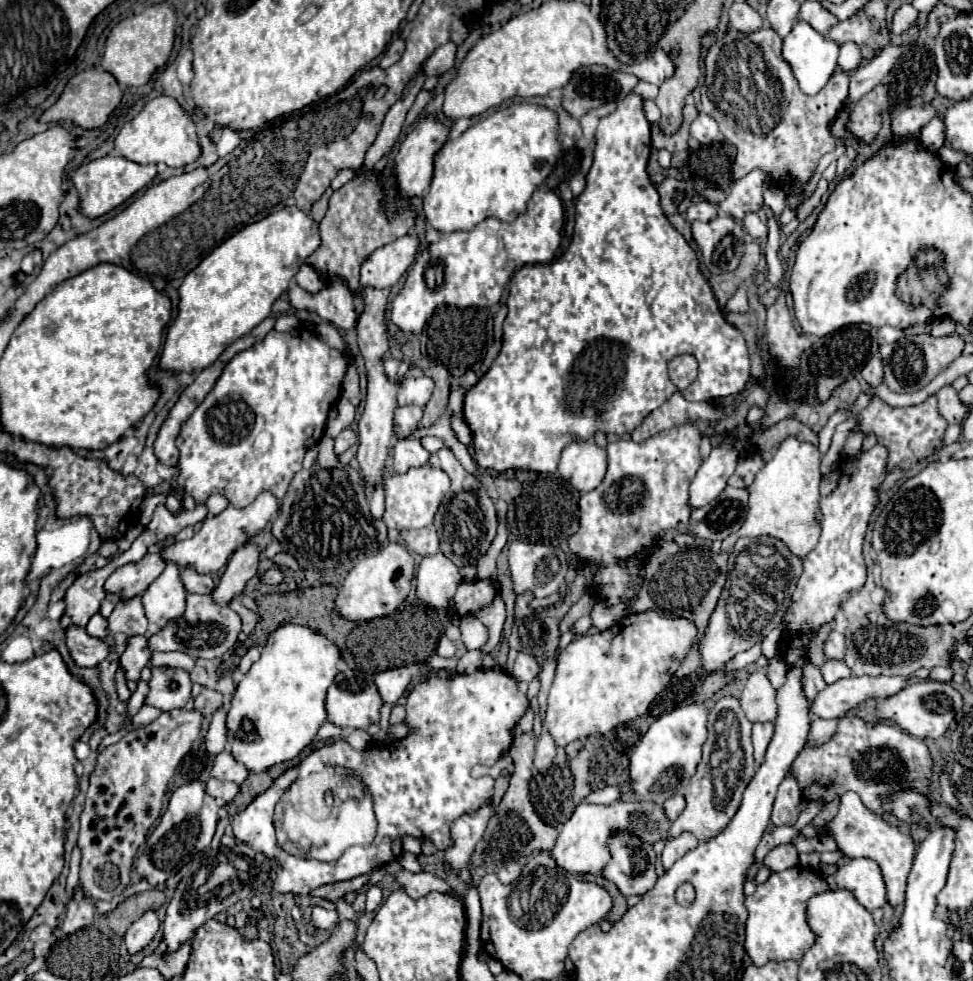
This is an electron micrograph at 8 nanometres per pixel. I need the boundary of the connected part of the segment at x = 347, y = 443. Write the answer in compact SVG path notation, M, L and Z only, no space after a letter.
M351 427L343 429L343 431L339 433L339 437L335 439L335 453L341 455L341 453L347 451L355 441L357 441L357 433L355 433Z

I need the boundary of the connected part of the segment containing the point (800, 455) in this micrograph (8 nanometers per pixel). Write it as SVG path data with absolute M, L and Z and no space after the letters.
M787 437L775 455L765 463L765 467L755 475L755 481L749 491L749 511L743 527L737 535L729 535L723 541L723 551L731 549L739 537L759 537L771 535L781 539L797 557L805 557L809 551L815 549L819 541L819 471L821 453L811 443L803 443L797 437Z

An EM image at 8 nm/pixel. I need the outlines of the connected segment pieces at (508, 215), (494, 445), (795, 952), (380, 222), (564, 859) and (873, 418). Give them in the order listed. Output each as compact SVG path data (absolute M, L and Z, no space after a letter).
M513 103L487 115L435 153L431 189L423 197L427 223L439 233L455 233L471 231L487 217L513 221L527 209L529 197L547 179L559 153L557 115L547 107Z
M635 93L627 95L623 101L619 101L617 109L605 117L601 117L601 123L597 127L597 145L595 145L595 157L593 165L587 173L587 187L585 191L575 199L575 233L571 239L571 245L567 251L551 261L551 263L539 263L539 265L525 265L519 269L509 283L509 299L507 307L509 313L503 323L503 347L499 355L493 359L489 371L465 393L463 401L463 419L471 429L473 445L475 445L475 461L483 469L493 469L497 473L503 473L507 469L525 469L525 471L537 471L537 473L551 473L559 465L559 455L565 445L573 441L587 441L597 431L603 433L631 433L651 411L661 407L675 391L677 387L671 383L667 373L667 363L677 355L693 355L699 363L699 375L697 379L683 391L683 395L689 401L707 401L715 397L727 397L735 395L745 389L745 383L749 381L751 373L751 361L749 351L745 345L745 339L739 329L729 325L717 305L717 299L707 283L707 279L699 271L699 261L691 245L685 241L685 237L667 221L661 205L659 205L659 193L655 185L649 179L647 173L647 159L651 149L651 125L645 119L643 111L643 99Z
M791 867L781 873L773 873L765 883L757 885L755 893L745 899L747 907L747 935L745 951L755 965L765 965L767 961L799 961L803 953L815 943L815 935L807 925L805 903L811 895L827 889L827 881L817 877L815 871L803 867Z
M359 173L353 181L349 181L347 185L343 185L341 189L337 189L331 199L329 199L329 211L323 217L323 221L319 223L319 231L321 231L321 245L305 259L307 265L315 267L319 271L319 275L323 277L323 281L327 281L329 277L341 277L349 283L351 291L359 291L359 269L361 263L379 247L393 243L395 239L407 235L407 231L413 227L415 215L413 211L405 209L399 211L391 217L383 217L379 213L379 201L381 201L383 193L381 193L381 185L375 177L371 177L369 173Z
M631 801L631 803L609 805L609 807L581 803L573 811L573 815L563 823L551 855L557 861L557 865L569 873L599 873L605 867L605 863L609 861L607 839L609 839L611 831L629 829L643 841L657 843L657 841L665 839L669 827L671 827L671 821L665 817L663 809L649 801Z
M877 395L869 401L869 405L857 413L857 425L853 431L859 431L863 435L873 433L877 437L877 443L887 447L889 459L887 459L887 473L895 467L909 469L913 463L931 457L943 443L943 435L947 429L947 421L939 415L937 399L931 395L925 399L925 403L909 405L909 407L891 407L883 403Z

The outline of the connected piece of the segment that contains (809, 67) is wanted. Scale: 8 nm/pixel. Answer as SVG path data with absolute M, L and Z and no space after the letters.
M797 21L795 27L789 31L789 35L783 39L783 47L781 47L781 55L783 59L791 65L799 87L805 95L815 95L817 91L821 91L825 87L825 83L829 81L829 77L833 75L835 67L837 67L837 55L839 55L839 45L829 41L825 35L817 33L809 23L805 21Z

